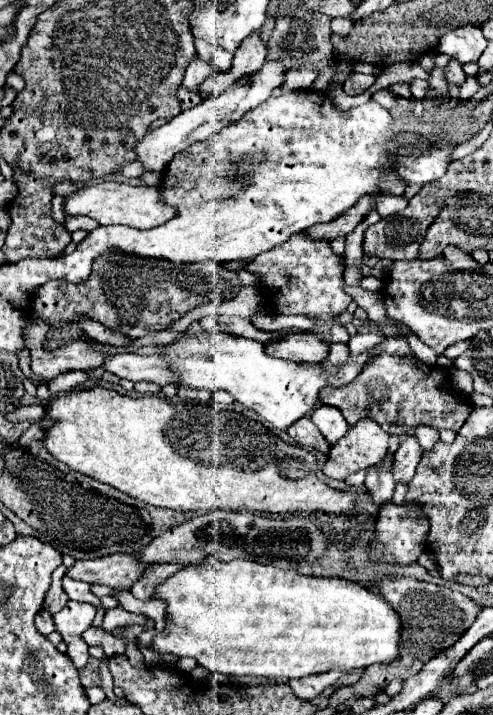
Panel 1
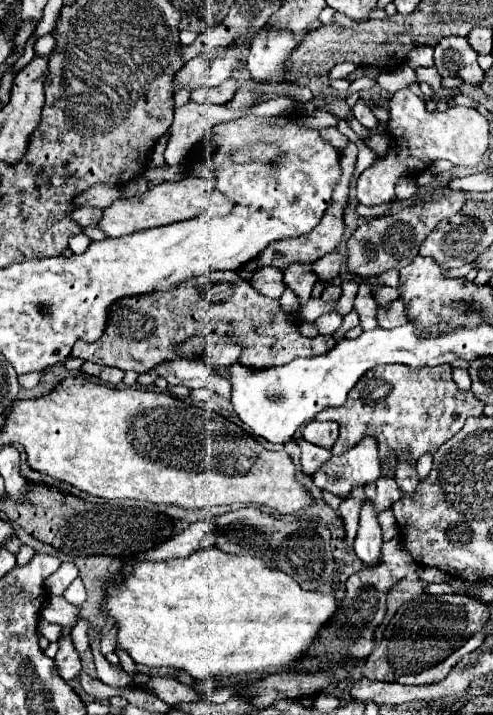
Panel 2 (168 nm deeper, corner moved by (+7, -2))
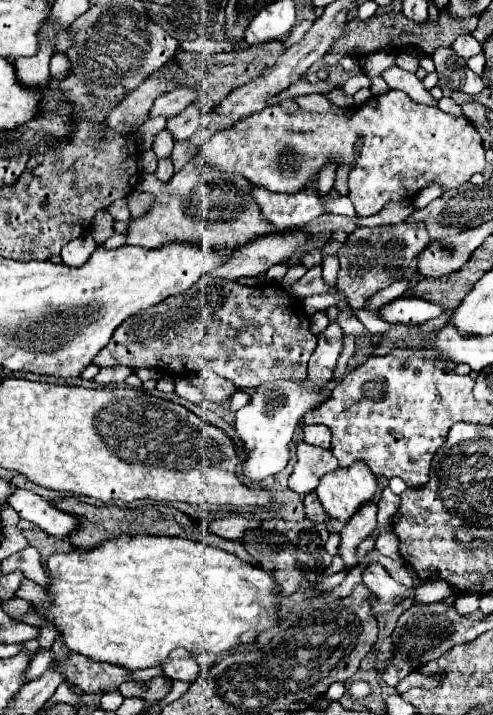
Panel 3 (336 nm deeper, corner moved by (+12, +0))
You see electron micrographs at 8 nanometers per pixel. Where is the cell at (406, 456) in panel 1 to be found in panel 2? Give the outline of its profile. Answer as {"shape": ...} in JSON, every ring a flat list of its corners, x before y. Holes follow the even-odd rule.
{"shape":[[383,476,377,482,365,486,365,500,373,502,373,506,377,506,377,514,391,508,393,502,397,502,399,498,401,498,401,492,399,492,393,476]]}

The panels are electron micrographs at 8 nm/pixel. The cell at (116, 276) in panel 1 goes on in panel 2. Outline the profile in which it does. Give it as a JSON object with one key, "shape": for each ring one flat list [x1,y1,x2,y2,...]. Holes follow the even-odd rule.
{"shape":[[201,276,201,282,199,278,191,278,169,292,151,292,119,300,109,314,101,340,93,344,77,342,77,346,73,346,73,356,85,362,143,374,165,360,183,358,179,346,195,334,203,334,207,346,219,344,221,338,243,346,245,352,241,352,239,362,251,370,281,366,299,356,313,358,335,346,333,336,305,338,299,332,299,324,287,320,287,312,281,308,279,300,259,294,249,282,241,278,235,278,235,282,215,282,211,276]]}

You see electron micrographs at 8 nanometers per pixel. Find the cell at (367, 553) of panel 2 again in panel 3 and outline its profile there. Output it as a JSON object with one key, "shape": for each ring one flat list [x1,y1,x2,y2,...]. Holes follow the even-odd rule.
{"shape":[[376,562,366,566,366,570,362,572,362,582,372,590,372,594,378,596,378,604,372,606,372,614,374,616,378,616,380,612,388,612,388,610,396,608,396,604,408,592,406,586,394,582,388,576,388,572,380,564,376,564]]}

